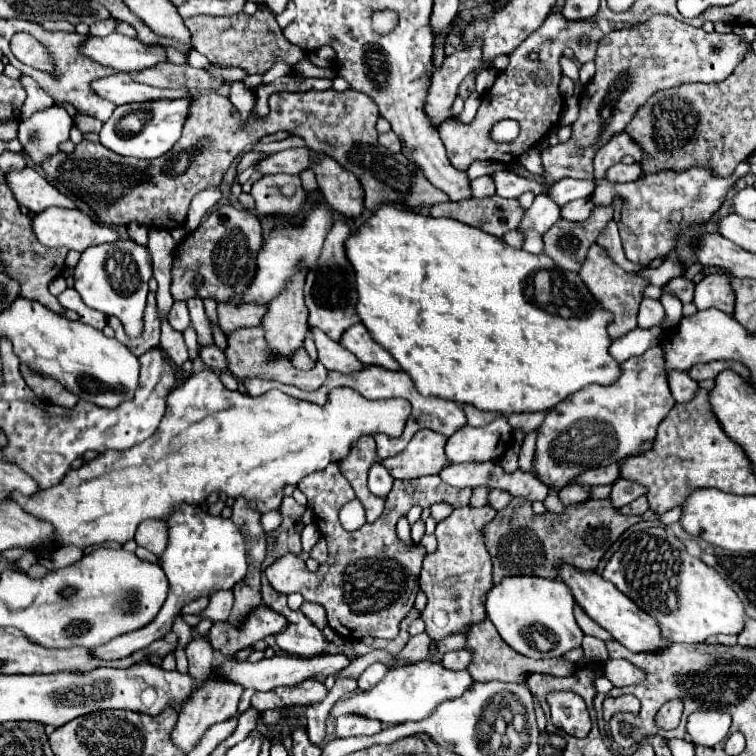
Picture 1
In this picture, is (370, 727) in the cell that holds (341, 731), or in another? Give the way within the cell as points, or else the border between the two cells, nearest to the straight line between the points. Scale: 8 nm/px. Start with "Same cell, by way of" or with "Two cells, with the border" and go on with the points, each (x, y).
Same cell, by way of (355, 720)

